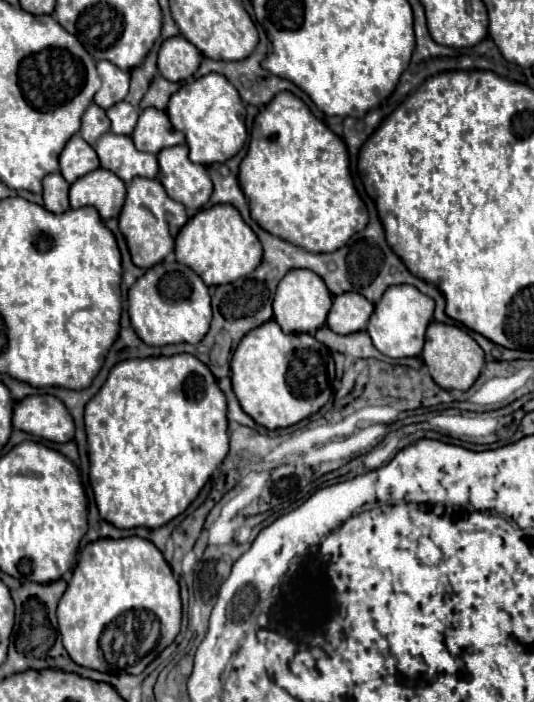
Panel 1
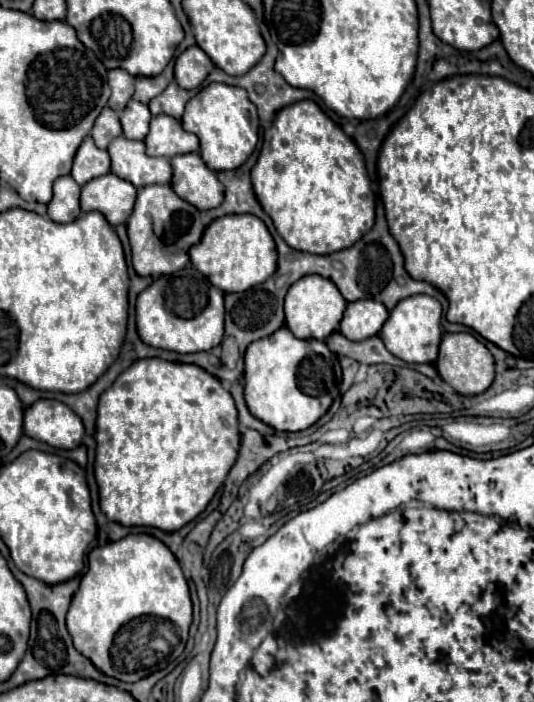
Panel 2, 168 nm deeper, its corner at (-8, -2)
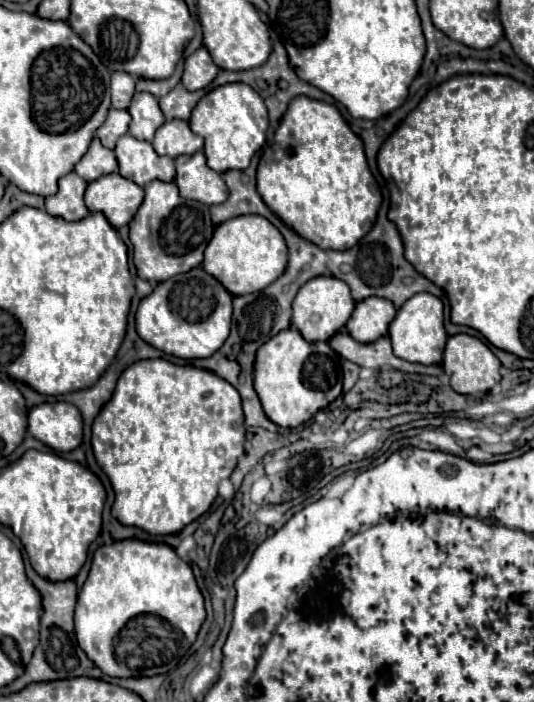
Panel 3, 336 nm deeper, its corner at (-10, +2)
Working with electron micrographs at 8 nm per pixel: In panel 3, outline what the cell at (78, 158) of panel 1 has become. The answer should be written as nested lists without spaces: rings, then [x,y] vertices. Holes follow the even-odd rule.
[[[92,139],[86,155],[76,163],[76,173],[84,179],[84,181],[94,181],[102,175],[108,175],[108,173],[114,173],[118,169],[118,163],[116,163],[116,157],[114,157],[114,151],[104,147],[100,143],[100,139]]]

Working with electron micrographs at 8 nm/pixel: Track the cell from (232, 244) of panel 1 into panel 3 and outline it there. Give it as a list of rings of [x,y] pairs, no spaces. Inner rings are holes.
[[[240,215],[220,223],[204,251],[202,267],[232,295],[256,293],[268,287],[286,269],[288,249],[280,231],[262,215]]]

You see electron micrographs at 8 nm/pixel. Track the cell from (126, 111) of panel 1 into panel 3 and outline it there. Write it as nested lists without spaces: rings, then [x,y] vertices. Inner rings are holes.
[[[136,93],[132,97],[128,113],[132,115],[132,123],[130,123],[128,133],[136,139],[152,141],[156,129],[164,123],[164,115],[158,107],[158,101],[150,93]]]

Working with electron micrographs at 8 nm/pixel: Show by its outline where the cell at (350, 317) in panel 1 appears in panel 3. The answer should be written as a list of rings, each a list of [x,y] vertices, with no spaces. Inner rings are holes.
[[[370,297],[356,303],[346,329],[360,343],[370,343],[388,333],[388,325],[396,315],[396,307],[382,297]]]

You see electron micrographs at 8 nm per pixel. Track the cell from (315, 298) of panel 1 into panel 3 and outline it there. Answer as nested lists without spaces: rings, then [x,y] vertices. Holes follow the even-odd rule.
[[[314,277],[306,281],[292,303],[292,327],[300,331],[306,341],[328,341],[340,327],[346,325],[348,317],[354,311],[354,299],[350,295],[350,287],[336,277]]]

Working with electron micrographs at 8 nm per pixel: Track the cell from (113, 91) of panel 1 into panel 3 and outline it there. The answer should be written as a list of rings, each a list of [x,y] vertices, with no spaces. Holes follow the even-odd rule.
[[[124,71],[112,73],[112,107],[114,109],[128,109],[130,99],[134,95],[136,79]]]

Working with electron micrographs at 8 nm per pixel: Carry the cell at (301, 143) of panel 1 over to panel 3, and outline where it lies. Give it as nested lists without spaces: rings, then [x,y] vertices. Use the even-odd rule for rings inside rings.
[[[306,95],[292,99],[286,115],[280,119],[280,125],[270,145],[266,145],[260,157],[260,165],[256,171],[256,187],[264,203],[292,231],[296,231],[302,239],[318,245],[320,249],[354,247],[362,239],[362,235],[366,235],[366,231],[370,231],[370,227],[374,225],[382,201],[376,179],[368,169],[360,137],[352,133],[352,129],[334,105],[310,99]]]

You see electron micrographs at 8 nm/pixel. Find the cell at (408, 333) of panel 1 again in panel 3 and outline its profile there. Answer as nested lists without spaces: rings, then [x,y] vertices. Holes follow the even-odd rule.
[[[418,293],[410,297],[396,313],[394,321],[390,323],[388,337],[392,341],[394,355],[406,359],[410,363],[420,365],[434,365],[442,361],[444,345],[446,345],[446,331],[444,331],[444,315],[442,315],[442,301],[430,293]]]

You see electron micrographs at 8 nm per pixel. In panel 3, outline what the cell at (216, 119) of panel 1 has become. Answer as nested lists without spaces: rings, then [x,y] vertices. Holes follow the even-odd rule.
[[[226,83],[226,85],[220,85],[216,89],[212,89],[210,93],[206,93],[198,101],[198,105],[194,107],[192,117],[190,117],[190,129],[196,135],[204,137],[204,153],[206,153],[210,169],[214,169],[218,173],[224,173],[224,171],[230,171],[230,169],[246,169],[250,165],[252,155],[266,141],[268,113],[264,113],[264,103],[262,103],[260,95],[250,85],[246,85],[246,83]]]

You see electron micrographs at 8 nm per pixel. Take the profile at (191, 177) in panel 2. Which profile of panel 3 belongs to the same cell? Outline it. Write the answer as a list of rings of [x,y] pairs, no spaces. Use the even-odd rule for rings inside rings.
[[[202,151],[176,157],[174,183],[178,185],[184,199],[194,199],[204,205],[224,203],[228,197],[226,183],[214,169],[206,165],[206,157]]]

